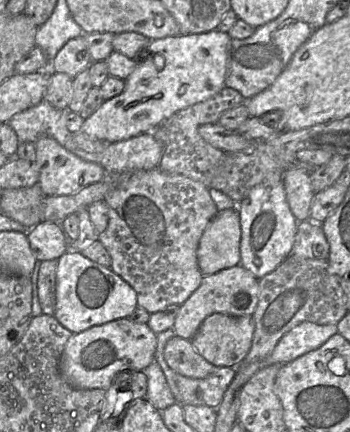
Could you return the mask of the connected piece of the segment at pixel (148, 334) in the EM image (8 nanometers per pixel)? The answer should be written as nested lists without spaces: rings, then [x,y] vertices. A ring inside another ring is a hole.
[[[117,319],[72,334],[60,359],[60,371],[72,385],[83,389],[107,390],[123,372],[143,371],[155,360],[157,334],[147,323]]]

